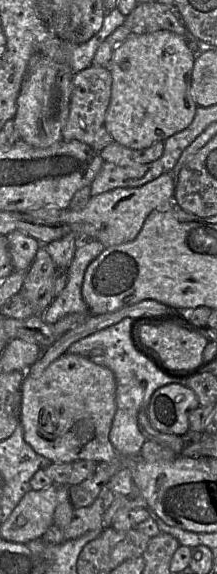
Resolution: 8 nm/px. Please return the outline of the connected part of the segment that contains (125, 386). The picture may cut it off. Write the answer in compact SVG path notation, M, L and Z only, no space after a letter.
M136 317L125 318L115 325L99 330L91 335L88 335L76 342L74 342L67 350L67 353L77 354L88 358L95 364L104 366L111 370L114 374L116 381L116 413L112 422L111 430L109 433L109 440L115 450L124 457L139 457L143 444L146 439L142 435L138 427L138 413L141 410L146 410L152 394L159 388L173 384L183 384L170 379L148 356L143 354L133 341L133 327Z

